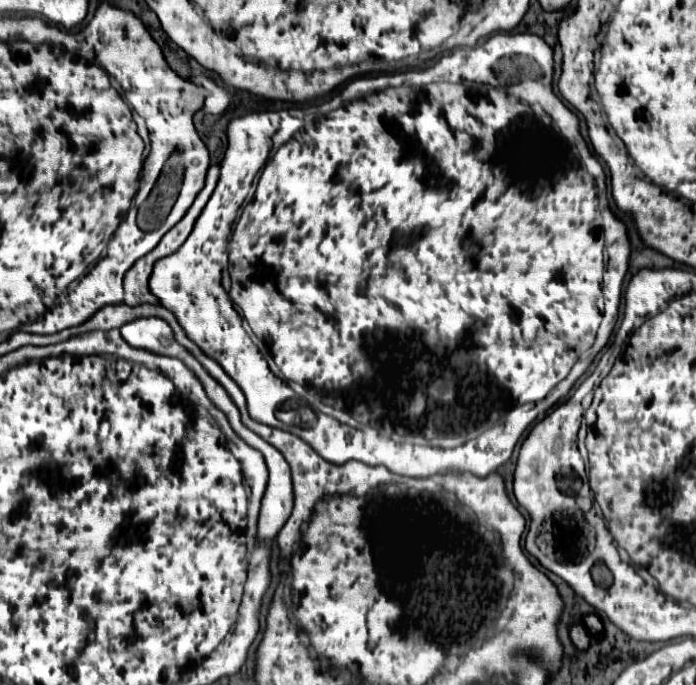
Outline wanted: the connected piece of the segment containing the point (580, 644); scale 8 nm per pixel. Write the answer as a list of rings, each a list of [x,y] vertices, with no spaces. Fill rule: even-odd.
[[[573,625],[571,627],[571,639],[575,643],[575,647],[579,651],[587,651],[589,649],[589,643],[591,643],[591,637],[587,633],[587,629],[583,625]]]

